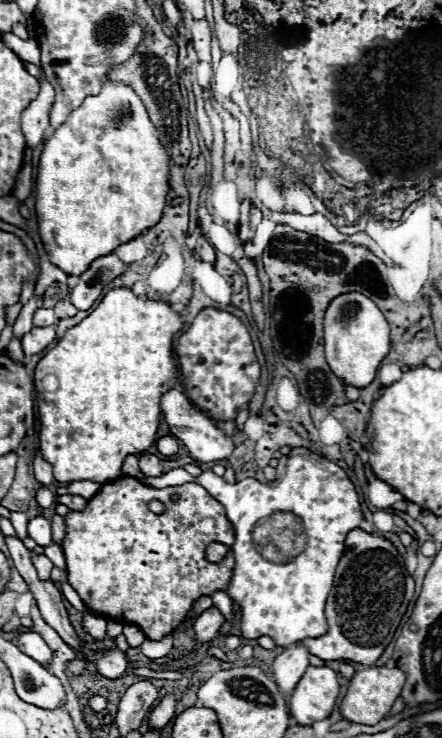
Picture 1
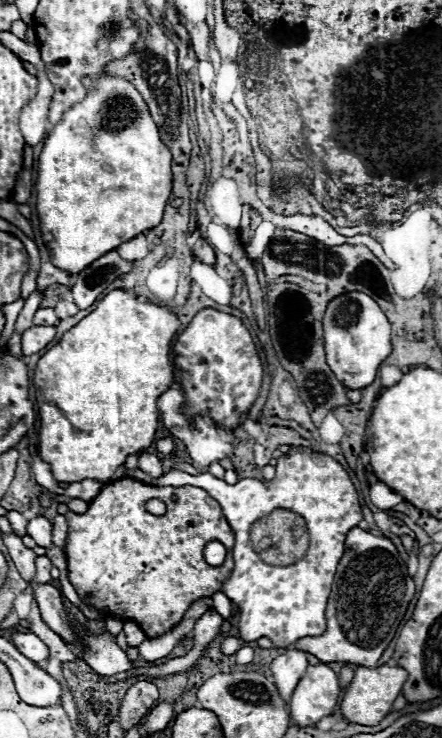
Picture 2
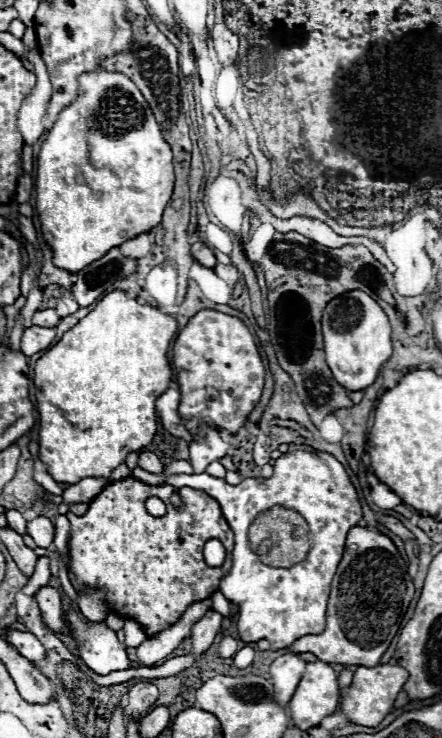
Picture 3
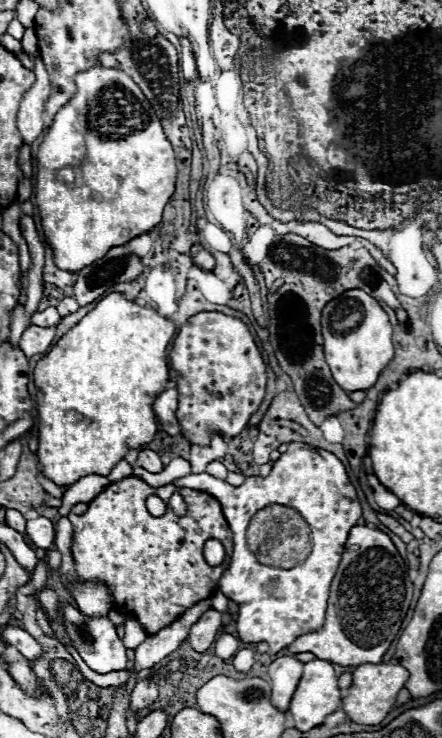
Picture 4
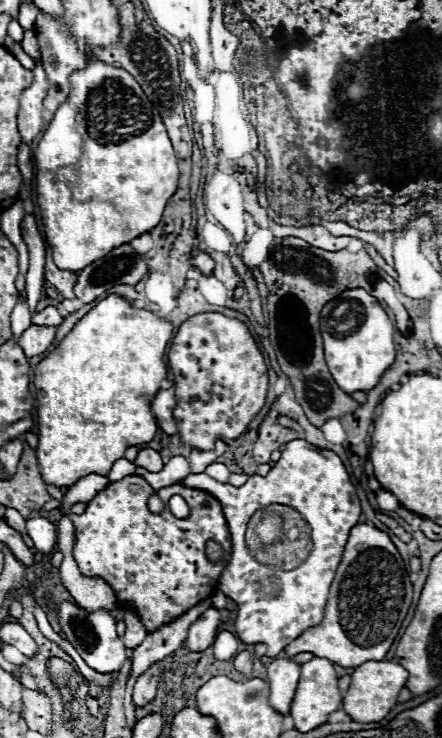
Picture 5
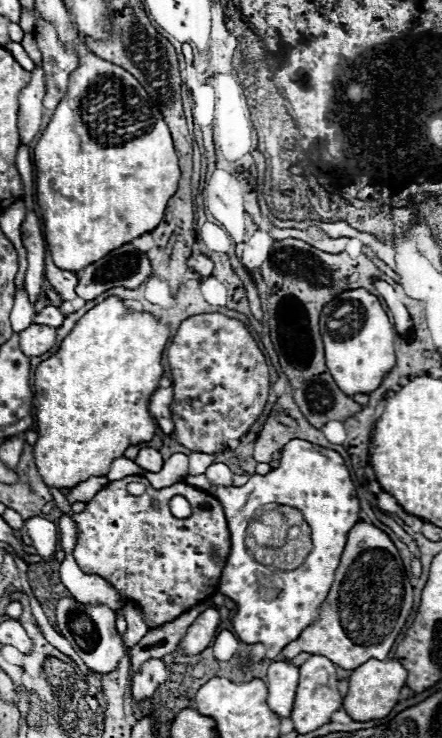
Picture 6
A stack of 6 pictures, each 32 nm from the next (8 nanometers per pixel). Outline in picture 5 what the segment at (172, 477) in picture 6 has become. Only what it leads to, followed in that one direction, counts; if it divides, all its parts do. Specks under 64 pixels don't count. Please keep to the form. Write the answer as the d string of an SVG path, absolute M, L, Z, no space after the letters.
M174 456L170 458L168 464L164 464L164 468L160 472L146 472L144 470L144 480L154 488L160 490L164 486L172 486L176 482L180 482L182 478L186 478L186 474L190 474L190 464L184 456Z

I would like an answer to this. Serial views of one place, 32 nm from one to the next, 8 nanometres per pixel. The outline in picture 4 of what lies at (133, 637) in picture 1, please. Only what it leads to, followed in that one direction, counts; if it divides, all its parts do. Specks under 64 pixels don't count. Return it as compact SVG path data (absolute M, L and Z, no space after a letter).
M126 620L124 630L126 630L126 636L124 636L126 648L136 648L138 644L142 644L148 638L146 630L142 630L142 624L136 622L136 620Z

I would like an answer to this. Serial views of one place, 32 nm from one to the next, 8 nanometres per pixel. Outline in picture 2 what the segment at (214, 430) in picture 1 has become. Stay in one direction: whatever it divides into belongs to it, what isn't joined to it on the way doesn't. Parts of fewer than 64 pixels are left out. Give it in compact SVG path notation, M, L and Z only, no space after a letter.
M170 388L168 392L164 392L160 396L160 400L158 400L160 414L164 416L164 426L172 432L172 436L180 438L186 444L188 454L194 460L194 466L202 472L214 460L222 460L222 458L230 456L232 444L226 442L226 440L222 440L222 436L218 436L218 428L214 426L214 422L210 422L210 420L206 420L202 416L186 416L182 412L182 406L184 406L184 394L180 390L174 390L174 388Z

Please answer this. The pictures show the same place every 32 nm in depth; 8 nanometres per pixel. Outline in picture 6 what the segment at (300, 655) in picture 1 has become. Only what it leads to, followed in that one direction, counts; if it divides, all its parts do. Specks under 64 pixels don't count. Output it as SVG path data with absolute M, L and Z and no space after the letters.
M290 660L272 662L268 668L268 706L280 716L288 718L294 704L294 694L298 686L298 666Z

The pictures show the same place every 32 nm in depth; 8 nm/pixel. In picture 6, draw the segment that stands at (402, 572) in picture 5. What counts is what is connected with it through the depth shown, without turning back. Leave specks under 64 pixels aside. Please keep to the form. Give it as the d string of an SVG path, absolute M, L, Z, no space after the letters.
M358 522L348 532L334 584L320 610L320 620L302 630L302 634L282 650L282 656L292 660L300 652L322 654L346 670L354 670L366 660L386 660L410 610L412 582L396 546L380 528Z

